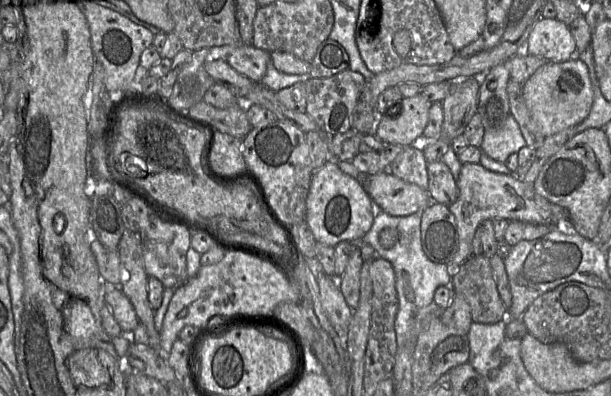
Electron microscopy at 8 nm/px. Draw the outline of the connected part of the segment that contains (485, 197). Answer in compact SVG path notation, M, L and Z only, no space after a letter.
M480 163L462 164L456 179L458 197L449 210L455 216L459 245L453 260L447 264L452 270L458 268L472 255L472 240L484 220L504 218L538 224L554 224L558 229L571 229L568 211L539 195L533 184L519 179L515 173L502 174L484 168Z

